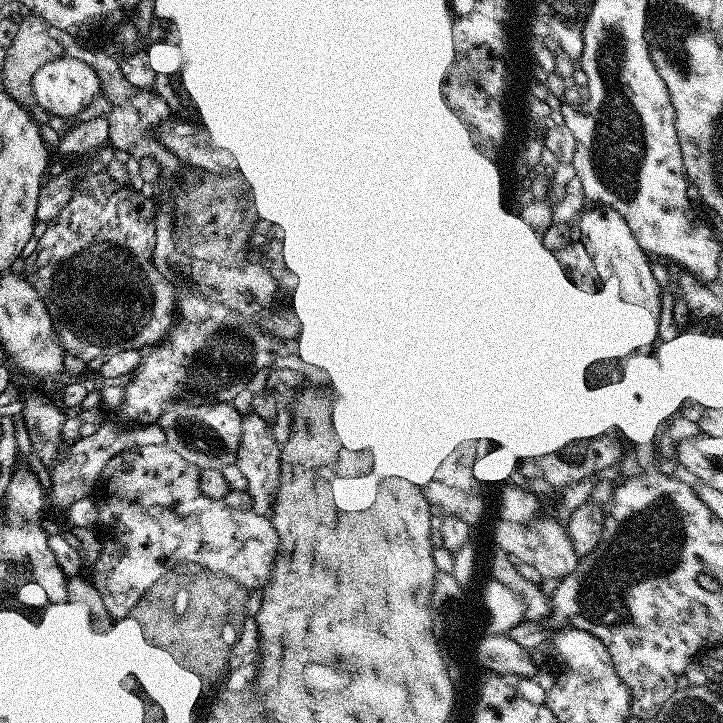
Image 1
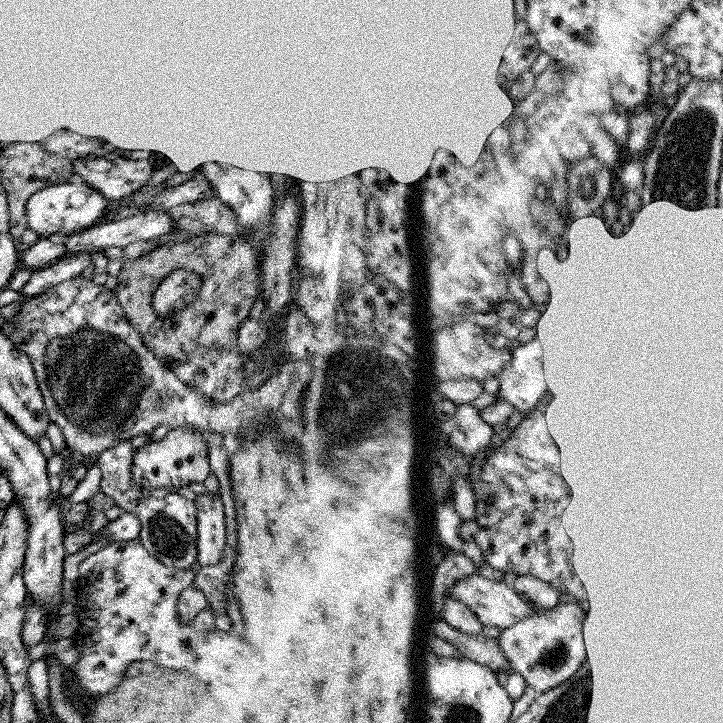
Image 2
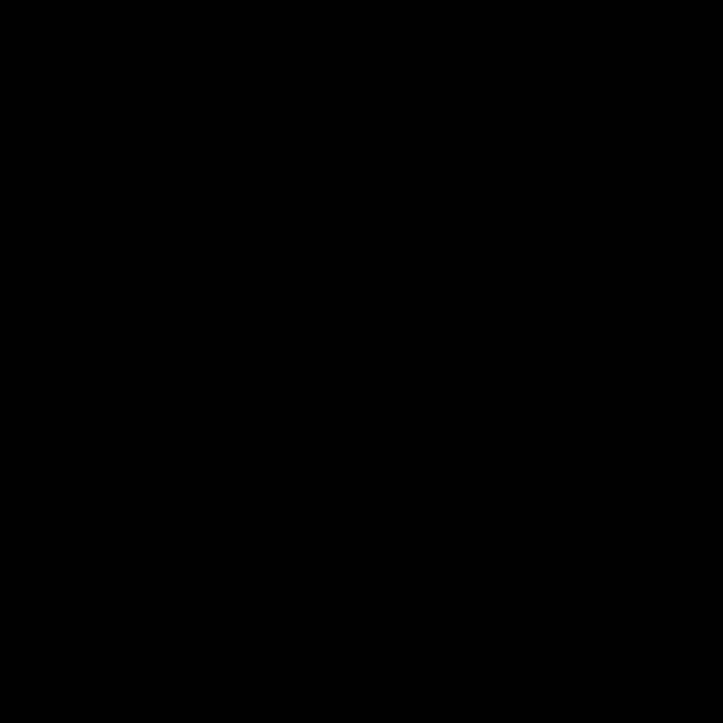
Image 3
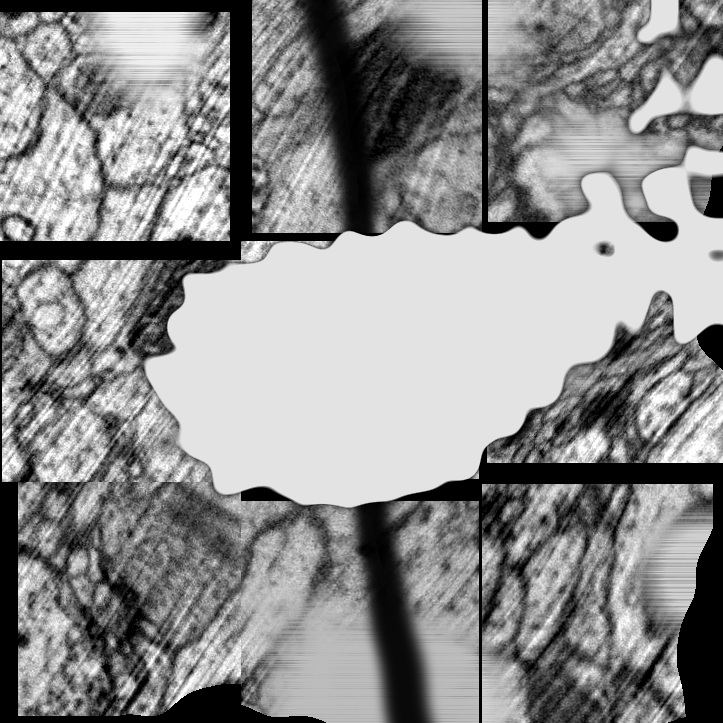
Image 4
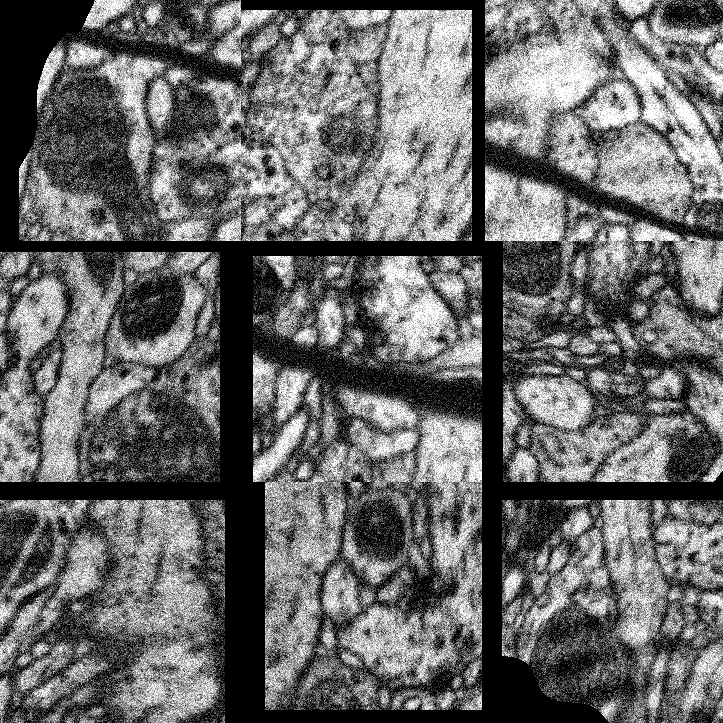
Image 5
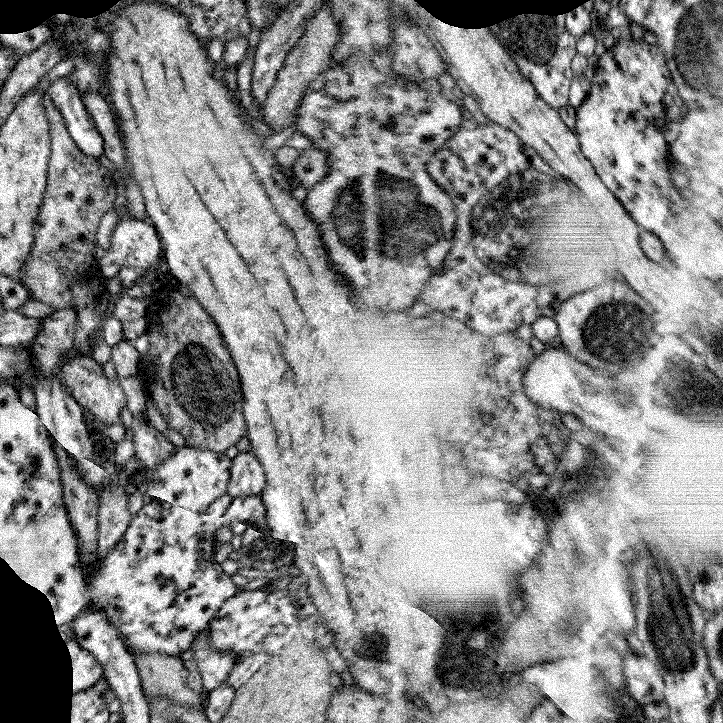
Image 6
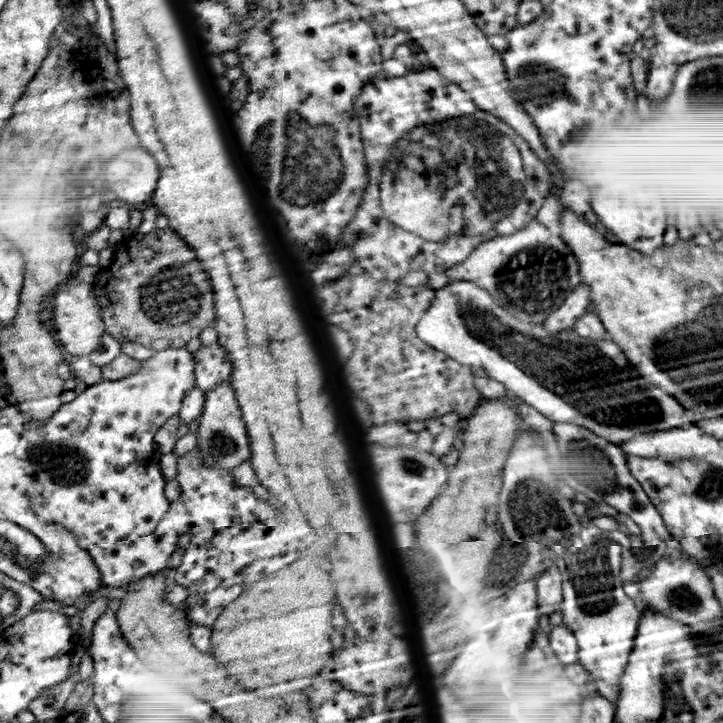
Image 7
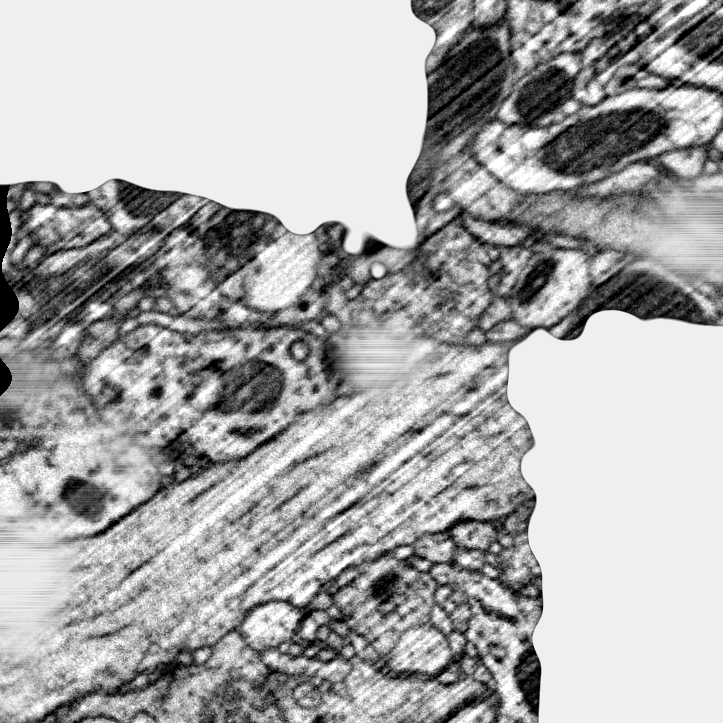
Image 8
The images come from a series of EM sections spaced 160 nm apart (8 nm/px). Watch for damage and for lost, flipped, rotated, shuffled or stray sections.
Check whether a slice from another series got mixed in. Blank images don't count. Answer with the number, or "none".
4

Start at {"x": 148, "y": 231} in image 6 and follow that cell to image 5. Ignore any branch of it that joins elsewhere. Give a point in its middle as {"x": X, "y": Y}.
{"x": 560, "y": 402}

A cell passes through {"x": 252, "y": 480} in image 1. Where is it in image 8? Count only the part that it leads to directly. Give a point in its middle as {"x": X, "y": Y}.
{"x": 439, "y": 548}

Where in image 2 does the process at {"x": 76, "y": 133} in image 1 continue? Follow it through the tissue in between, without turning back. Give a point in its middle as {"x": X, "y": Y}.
{"x": 45, "y": 253}

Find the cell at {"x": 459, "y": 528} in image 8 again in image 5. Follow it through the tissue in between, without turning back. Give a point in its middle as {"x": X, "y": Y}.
{"x": 377, "y": 533}

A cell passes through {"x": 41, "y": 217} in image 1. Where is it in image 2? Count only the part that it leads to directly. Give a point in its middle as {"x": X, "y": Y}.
{"x": 71, "y": 266}

